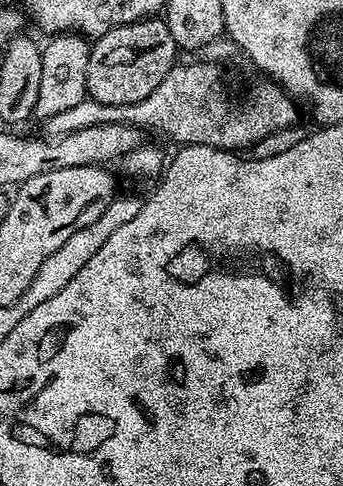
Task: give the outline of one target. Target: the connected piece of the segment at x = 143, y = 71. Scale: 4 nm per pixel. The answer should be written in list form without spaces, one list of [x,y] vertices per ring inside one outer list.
[[[157,16],[145,17],[142,21],[128,23],[108,31],[102,37],[97,38],[90,46],[88,55],[88,79],[86,80],[87,98],[96,103],[105,105],[127,105],[128,103],[140,103],[140,99],[148,99],[152,91],[168,75],[168,71],[179,60],[180,50],[176,39],[172,39],[172,31],[168,31],[165,20]]]

